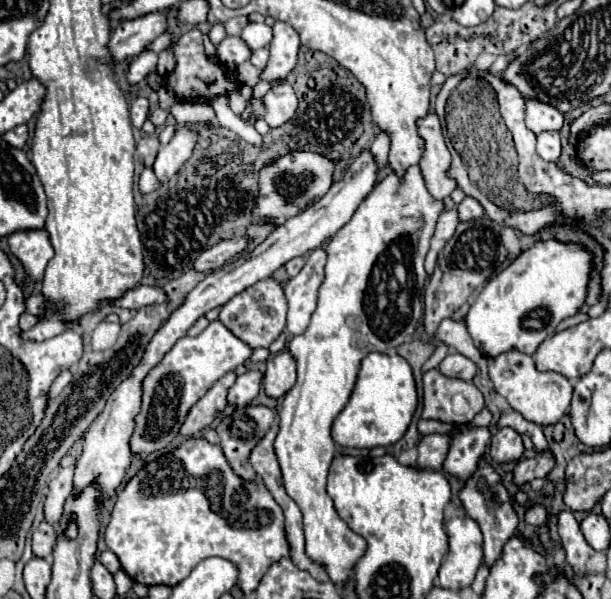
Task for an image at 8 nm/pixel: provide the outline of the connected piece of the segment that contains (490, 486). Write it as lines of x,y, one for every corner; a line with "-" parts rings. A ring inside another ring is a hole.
482,460
480,468
472,476
472,480
468,480
468,484
464,484
464,488
460,490
460,500
462,500
468,516
478,522
478,526
484,534
484,564
490,568
500,558
504,544
510,540
510,536
514,534
514,530
518,526
518,516
512,508
506,488
500,484
500,476
494,472
494,468
-
476,482
486,482
486,484
476,486

